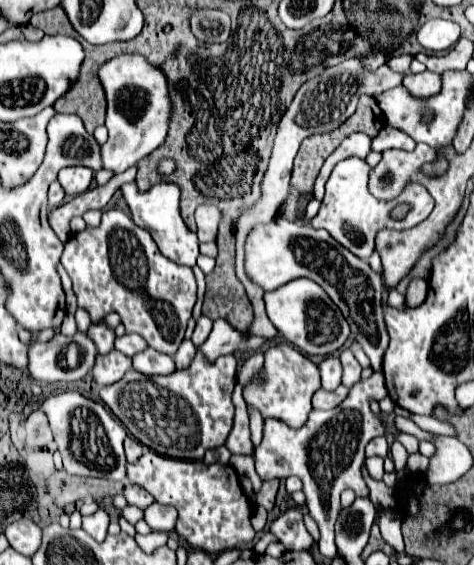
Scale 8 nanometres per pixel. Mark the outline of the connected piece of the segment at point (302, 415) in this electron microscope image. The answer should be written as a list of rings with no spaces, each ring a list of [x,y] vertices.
[[[283,342],[271,346],[265,352],[265,382],[247,386],[243,390],[245,402],[261,412],[263,418],[277,418],[285,422],[289,428],[301,428],[307,422],[309,412],[313,410],[311,398],[321,388],[319,368],[313,360],[309,360],[301,350]]]

